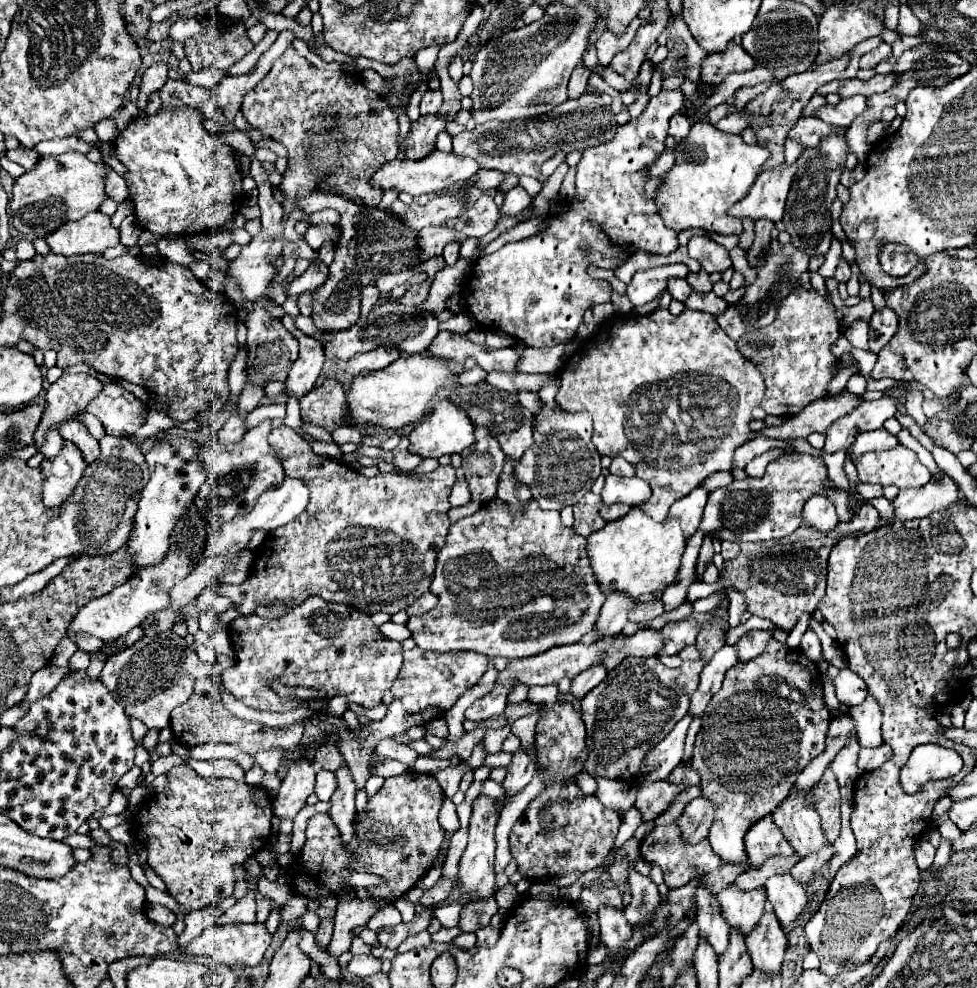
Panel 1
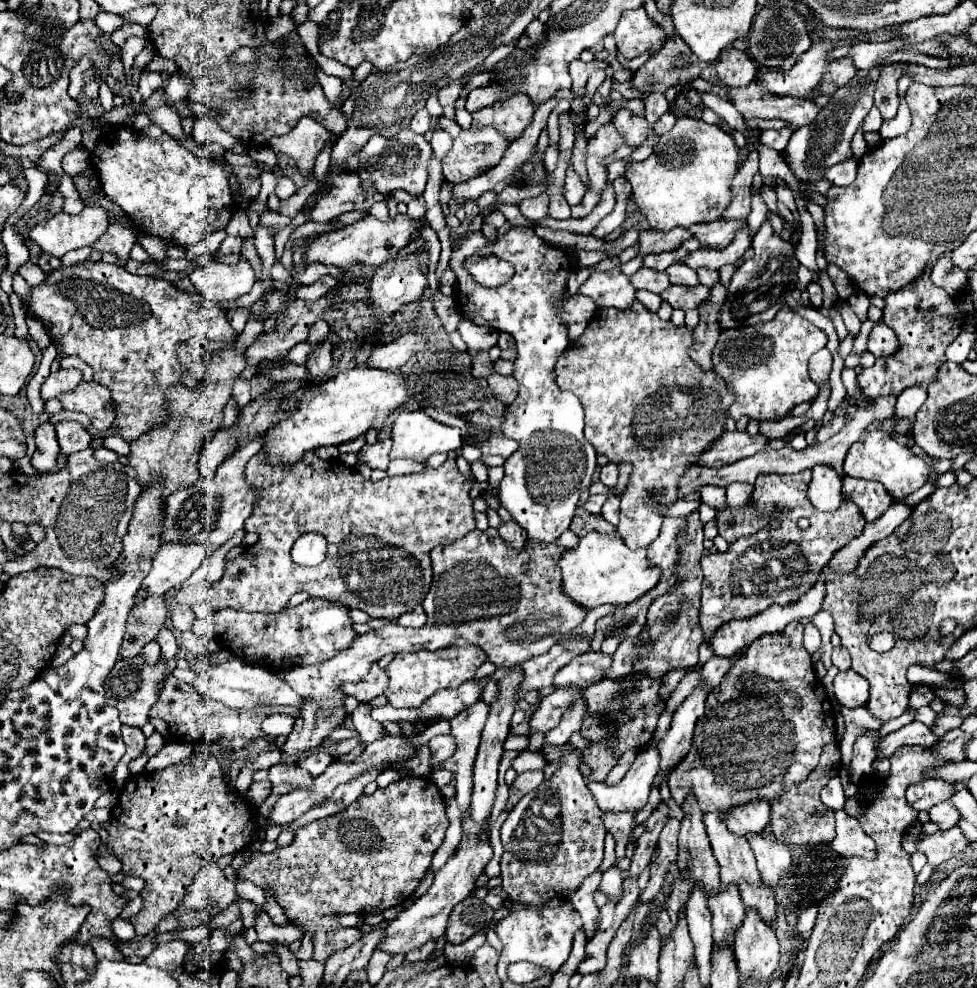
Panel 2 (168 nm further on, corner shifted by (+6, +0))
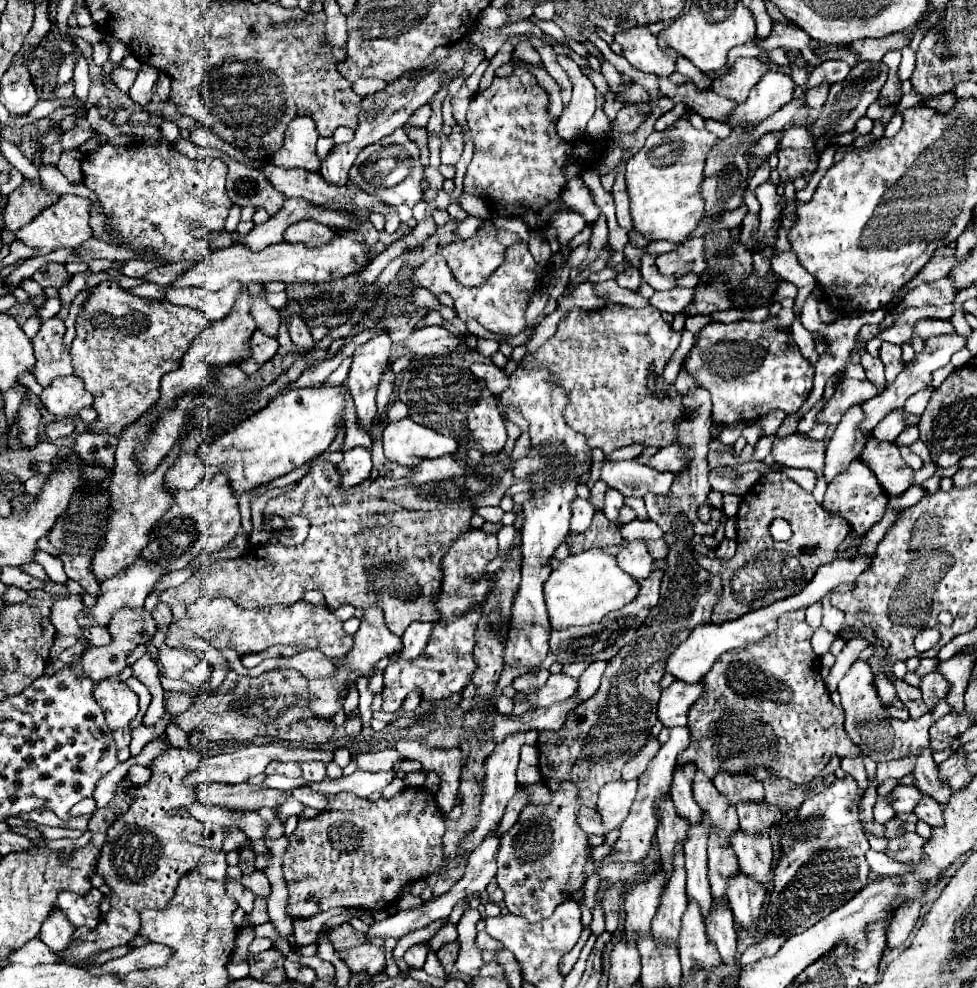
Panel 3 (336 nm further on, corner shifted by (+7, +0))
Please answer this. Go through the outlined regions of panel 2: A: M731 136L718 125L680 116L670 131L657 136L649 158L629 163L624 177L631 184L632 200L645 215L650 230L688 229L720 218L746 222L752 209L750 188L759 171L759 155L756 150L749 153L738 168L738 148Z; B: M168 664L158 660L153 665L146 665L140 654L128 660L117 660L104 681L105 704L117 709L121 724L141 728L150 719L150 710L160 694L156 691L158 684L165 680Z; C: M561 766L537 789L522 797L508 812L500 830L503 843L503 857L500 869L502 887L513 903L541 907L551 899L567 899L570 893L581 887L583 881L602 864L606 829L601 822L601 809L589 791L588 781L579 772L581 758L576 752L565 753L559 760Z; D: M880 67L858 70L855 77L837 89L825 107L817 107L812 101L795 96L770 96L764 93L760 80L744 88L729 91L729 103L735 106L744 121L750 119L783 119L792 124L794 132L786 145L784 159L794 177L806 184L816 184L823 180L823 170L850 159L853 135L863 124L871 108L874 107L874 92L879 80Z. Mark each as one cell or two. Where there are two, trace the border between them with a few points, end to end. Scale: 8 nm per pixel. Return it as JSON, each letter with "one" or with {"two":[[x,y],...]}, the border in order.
{"A":{"two":[[738,168],[729,185],[731,198],[722,212],[722,217]]},"B":"one","C":"one","D":{"two":[[820,109],[817,117],[811,123],[794,128]]}}

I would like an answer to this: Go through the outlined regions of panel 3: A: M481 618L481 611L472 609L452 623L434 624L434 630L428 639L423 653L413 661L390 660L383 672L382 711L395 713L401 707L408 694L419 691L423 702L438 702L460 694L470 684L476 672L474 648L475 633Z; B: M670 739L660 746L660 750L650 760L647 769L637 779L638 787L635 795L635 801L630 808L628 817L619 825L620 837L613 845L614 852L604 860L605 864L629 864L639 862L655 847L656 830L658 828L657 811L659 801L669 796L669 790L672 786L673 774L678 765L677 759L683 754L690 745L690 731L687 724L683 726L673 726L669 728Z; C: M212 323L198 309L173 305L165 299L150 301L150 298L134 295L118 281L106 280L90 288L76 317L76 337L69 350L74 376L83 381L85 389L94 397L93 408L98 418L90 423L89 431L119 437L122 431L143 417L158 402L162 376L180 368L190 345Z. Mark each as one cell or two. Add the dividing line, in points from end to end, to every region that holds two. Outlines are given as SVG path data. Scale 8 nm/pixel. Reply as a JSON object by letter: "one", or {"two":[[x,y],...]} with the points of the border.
{"A":"one","B":"one","C":"one"}

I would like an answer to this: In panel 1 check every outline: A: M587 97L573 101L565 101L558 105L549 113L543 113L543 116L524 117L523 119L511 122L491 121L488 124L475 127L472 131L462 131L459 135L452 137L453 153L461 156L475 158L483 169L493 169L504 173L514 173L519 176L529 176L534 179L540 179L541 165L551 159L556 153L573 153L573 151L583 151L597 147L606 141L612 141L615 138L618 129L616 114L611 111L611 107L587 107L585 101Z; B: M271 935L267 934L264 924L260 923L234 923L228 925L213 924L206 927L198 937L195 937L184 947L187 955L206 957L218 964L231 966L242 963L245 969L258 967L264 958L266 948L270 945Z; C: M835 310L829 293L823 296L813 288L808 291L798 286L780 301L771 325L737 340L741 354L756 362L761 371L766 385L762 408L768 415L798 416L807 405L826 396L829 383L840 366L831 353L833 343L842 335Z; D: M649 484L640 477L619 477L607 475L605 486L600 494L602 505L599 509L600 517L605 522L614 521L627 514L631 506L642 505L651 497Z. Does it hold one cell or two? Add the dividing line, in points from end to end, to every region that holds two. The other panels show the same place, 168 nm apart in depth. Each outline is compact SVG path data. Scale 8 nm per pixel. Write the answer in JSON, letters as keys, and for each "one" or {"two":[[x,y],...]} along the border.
{"A":"one","B":"one","C":"one","D":{"two":[[602,504],[623,502],[630,506]]}}

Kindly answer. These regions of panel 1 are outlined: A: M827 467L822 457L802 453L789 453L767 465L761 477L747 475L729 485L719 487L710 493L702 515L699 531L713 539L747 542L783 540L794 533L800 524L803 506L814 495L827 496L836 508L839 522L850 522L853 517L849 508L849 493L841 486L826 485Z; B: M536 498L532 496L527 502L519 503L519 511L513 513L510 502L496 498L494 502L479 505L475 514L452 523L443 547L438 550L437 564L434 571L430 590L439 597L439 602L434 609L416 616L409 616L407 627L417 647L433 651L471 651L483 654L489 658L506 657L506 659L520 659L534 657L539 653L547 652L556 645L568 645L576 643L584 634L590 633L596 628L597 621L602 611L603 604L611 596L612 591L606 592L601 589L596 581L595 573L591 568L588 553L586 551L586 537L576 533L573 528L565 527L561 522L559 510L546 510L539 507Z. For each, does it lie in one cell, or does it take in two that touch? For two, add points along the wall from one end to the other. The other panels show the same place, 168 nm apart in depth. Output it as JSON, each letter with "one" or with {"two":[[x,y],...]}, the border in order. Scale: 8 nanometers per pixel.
{"A":"one","B":"one"}

